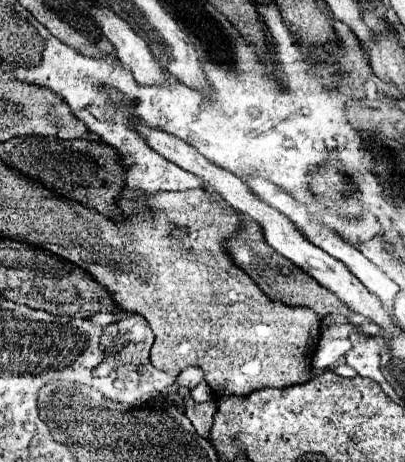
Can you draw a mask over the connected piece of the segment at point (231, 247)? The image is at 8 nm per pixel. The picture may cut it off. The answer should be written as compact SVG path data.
M245 220L243 230L227 242L227 250L229 250L229 256L233 258L233 262L243 266L243 270L253 278L253 282L271 300L281 300L289 306L307 306L307 308L315 310L321 318L331 314L331 312L339 312L339 314L345 314L345 316L353 314L347 304L339 302L339 298L335 298L331 294L331 290L319 286L309 274L303 274L303 270L299 270L299 266L295 266L293 262L287 262L287 258L283 258L281 254L271 250L271 246L263 238L261 226L255 220Z

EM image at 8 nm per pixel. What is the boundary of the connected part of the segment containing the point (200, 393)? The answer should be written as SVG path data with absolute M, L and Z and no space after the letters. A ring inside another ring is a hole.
M202 381L197 386L189 389L189 398L191 398L193 402L197 402L197 404L214 401L213 392L205 381Z

